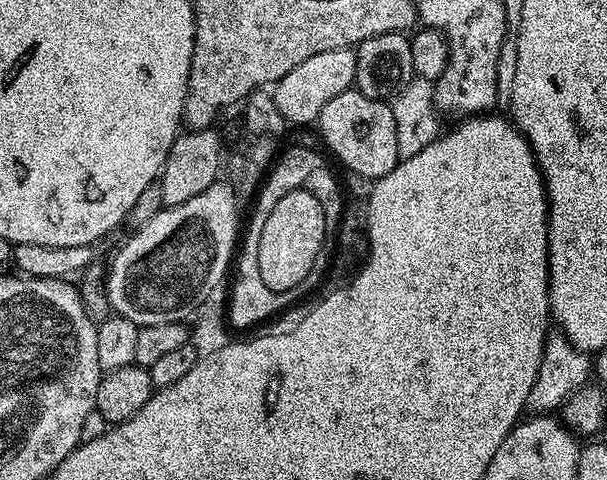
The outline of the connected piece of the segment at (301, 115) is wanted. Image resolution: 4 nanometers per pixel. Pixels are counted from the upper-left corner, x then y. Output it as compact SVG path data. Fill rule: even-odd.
M351 48L328 49L328 53L316 53L316 57L308 57L308 61L300 61L292 73L285 75L273 84L272 94L280 113L285 122L292 123L310 123L313 124L318 118L320 109L332 97L340 93L351 90L354 87L354 78L356 77L356 57Z

